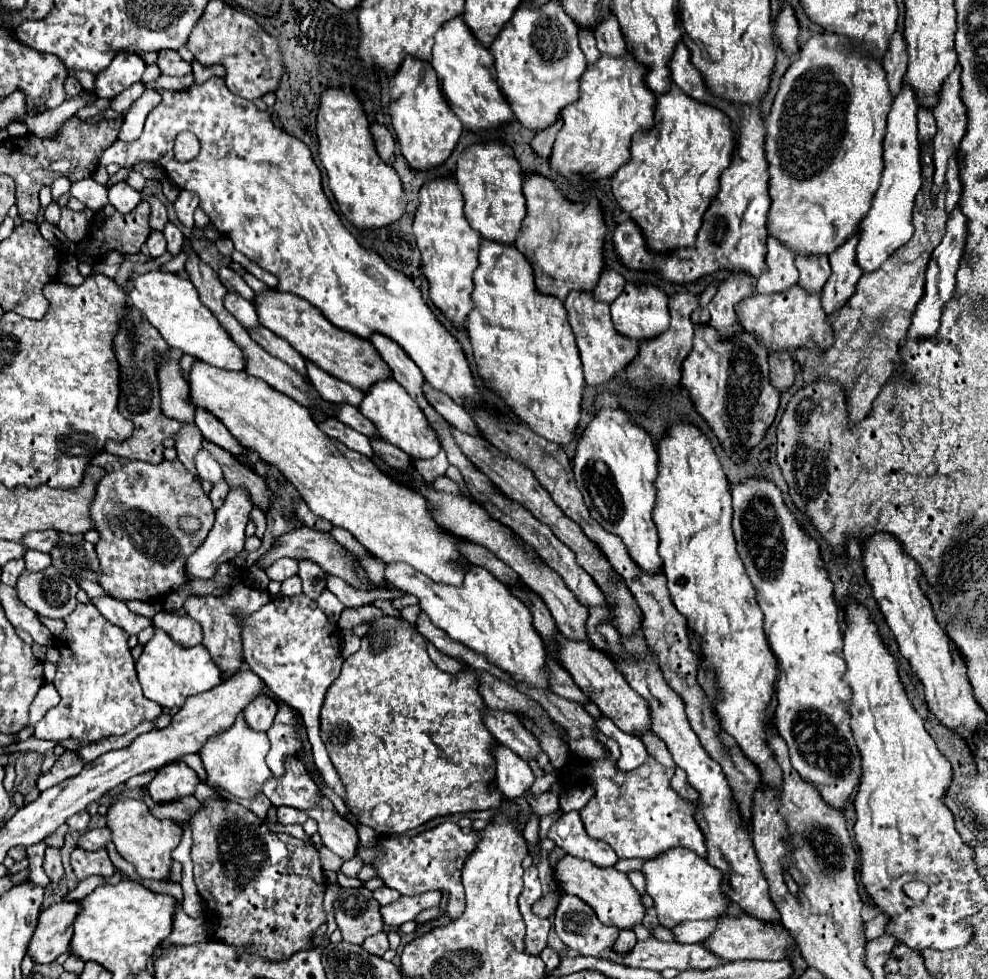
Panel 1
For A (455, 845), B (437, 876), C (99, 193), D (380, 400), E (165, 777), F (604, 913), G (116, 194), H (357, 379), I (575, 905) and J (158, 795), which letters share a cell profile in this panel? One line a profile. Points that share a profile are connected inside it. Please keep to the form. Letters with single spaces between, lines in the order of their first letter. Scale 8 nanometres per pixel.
A B
C
D
E J
F
G
H
I

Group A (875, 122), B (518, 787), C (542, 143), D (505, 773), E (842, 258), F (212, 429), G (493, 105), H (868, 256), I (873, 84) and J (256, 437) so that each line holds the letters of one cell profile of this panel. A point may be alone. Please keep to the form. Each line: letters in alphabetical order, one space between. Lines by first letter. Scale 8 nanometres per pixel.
A I
B D
C
E
F
G
H
J

